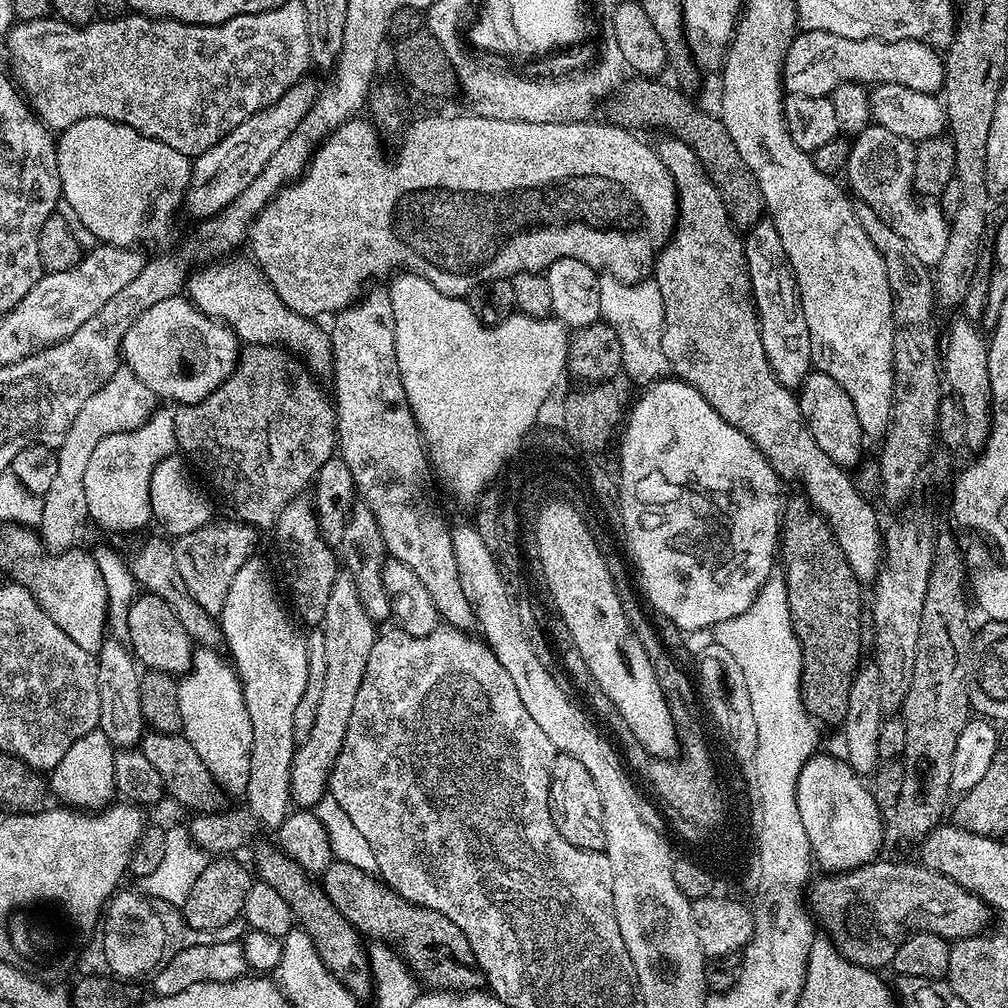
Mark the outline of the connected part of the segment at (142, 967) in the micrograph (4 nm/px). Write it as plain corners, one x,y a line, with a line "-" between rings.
117,891
111,897
102,914
104,960
108,963
107,971
117,978
147,977
155,973
165,959
168,948
166,930
162,930
162,918
158,918
151,903
139,891
124,891

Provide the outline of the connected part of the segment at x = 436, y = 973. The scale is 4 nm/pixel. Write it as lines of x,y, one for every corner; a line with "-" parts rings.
333,859
331,864
325,866
322,887
326,898
330,898
333,906
352,923
357,932
374,936
372,938
375,941
395,948
421,985
428,984
424,986
442,992
475,992
485,983
484,974
476,965
476,959
470,950
470,942
466,942
466,936
462,934
462,930
458,930
458,926
454,926
454,922
450,922
450,918
423,908
420,904
411,904
373,873
364,872
358,866
350,866
350,862

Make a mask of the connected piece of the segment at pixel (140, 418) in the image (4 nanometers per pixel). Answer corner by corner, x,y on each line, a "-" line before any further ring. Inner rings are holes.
125,366
117,370
97,392
86,400
86,406
82,406
82,410
78,412
78,418
74,418
74,426
70,426
70,430
59,441
60,448
55,449
58,470
54,473
50,490
46,490
42,498
44,505
40,524
48,532
60,532
59,547
61,549
67,550
79,541
76,539
80,536
80,527
89,519
83,475
98,442
107,435
134,431
135,428
143,426
152,418
152,413
157,408
158,397
155,393

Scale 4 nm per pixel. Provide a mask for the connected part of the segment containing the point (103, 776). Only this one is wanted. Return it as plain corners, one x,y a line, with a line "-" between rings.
96,727
90,734
82,734
66,754
62,762
50,773
50,792
61,805
77,810
99,810
113,803
116,796
114,786
114,758
116,752
110,738
102,729

